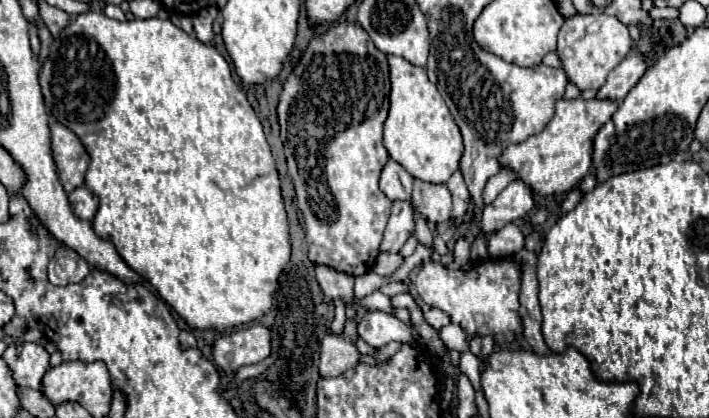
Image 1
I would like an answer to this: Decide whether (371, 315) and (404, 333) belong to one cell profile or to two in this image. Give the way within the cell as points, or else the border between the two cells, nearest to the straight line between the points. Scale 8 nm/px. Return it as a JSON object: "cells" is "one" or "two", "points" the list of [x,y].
{"cells":"one","points":[[388,324]]}

